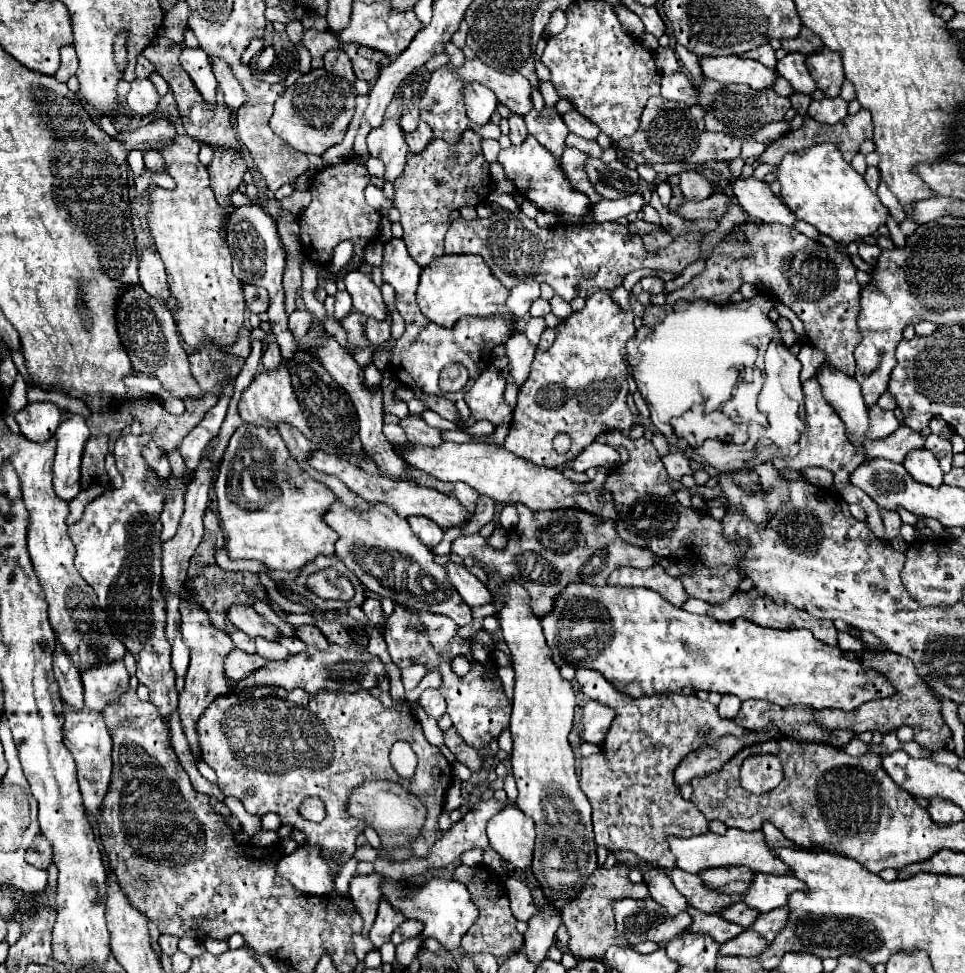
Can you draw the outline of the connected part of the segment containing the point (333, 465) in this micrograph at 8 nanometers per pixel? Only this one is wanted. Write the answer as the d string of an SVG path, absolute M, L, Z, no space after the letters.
M317 449L315 453L311 453L311 457L307 459L307 463L313 469L321 471L321 473L339 477L353 493L357 493L365 501L383 501L383 503L391 505L401 517L423 515L423 517L433 519L443 529L447 529L447 525L459 525L459 523L467 521L467 513L463 511L463 505L455 497L439 493L435 489L421 487L421 485L407 485L405 481L393 481L393 479L381 477L381 475L367 475L363 469L359 469L355 463L347 461L345 457L339 457L339 455L333 455L333 453L325 453L321 449Z

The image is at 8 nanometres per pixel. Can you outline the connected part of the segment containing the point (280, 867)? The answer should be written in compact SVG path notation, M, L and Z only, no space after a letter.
M297 847L291 855L277 861L277 871L295 889L301 889L301 893L327 895L333 891L337 865L321 857L315 847Z

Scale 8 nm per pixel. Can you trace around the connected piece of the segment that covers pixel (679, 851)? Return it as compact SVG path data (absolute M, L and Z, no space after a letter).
M727 829L725 835L705 833L697 837L667 837L669 849L675 855L675 865L687 873L699 873L711 867L729 867L729 865L745 865L753 873L773 873L773 875L787 875L789 869L779 861L771 849L763 841L763 831L741 831L741 829Z

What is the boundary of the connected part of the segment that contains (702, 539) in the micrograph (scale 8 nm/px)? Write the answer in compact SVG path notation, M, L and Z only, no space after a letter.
M609 431L607 443L623 443L623 447L629 449L629 461L625 465L613 467L605 481L605 489L611 491L619 515L615 525L619 537L635 547L651 549L663 557L685 559L697 555L697 577L685 577L683 581L687 593L709 603L727 601L743 579L743 575L737 571L737 561L743 557L747 543L739 541L735 545L725 541L721 537L719 521L711 519L707 513L699 515L677 501L673 489L667 483L667 471L649 439L629 439L621 435L621 431Z

